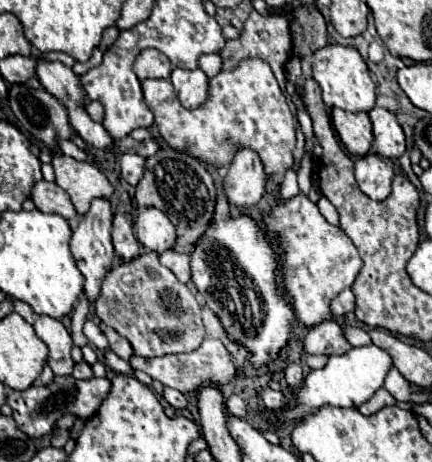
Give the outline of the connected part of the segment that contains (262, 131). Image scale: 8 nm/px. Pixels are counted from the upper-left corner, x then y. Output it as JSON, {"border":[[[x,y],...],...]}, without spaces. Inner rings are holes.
{"border":[[[260,59],[242,61],[234,71],[222,71],[209,79],[208,99],[202,111],[186,111],[174,97],[174,87],[168,79],[144,79],[142,91],[148,109],[154,113],[164,141],[178,149],[192,153],[192,157],[212,163],[226,165],[232,161],[232,153],[238,147],[254,149],[266,167],[268,181],[280,185],[284,173],[292,165],[292,149],[296,145],[294,117],[288,109],[286,97],[280,91],[272,69]],[[224,121],[224,125],[220,125]]]}

